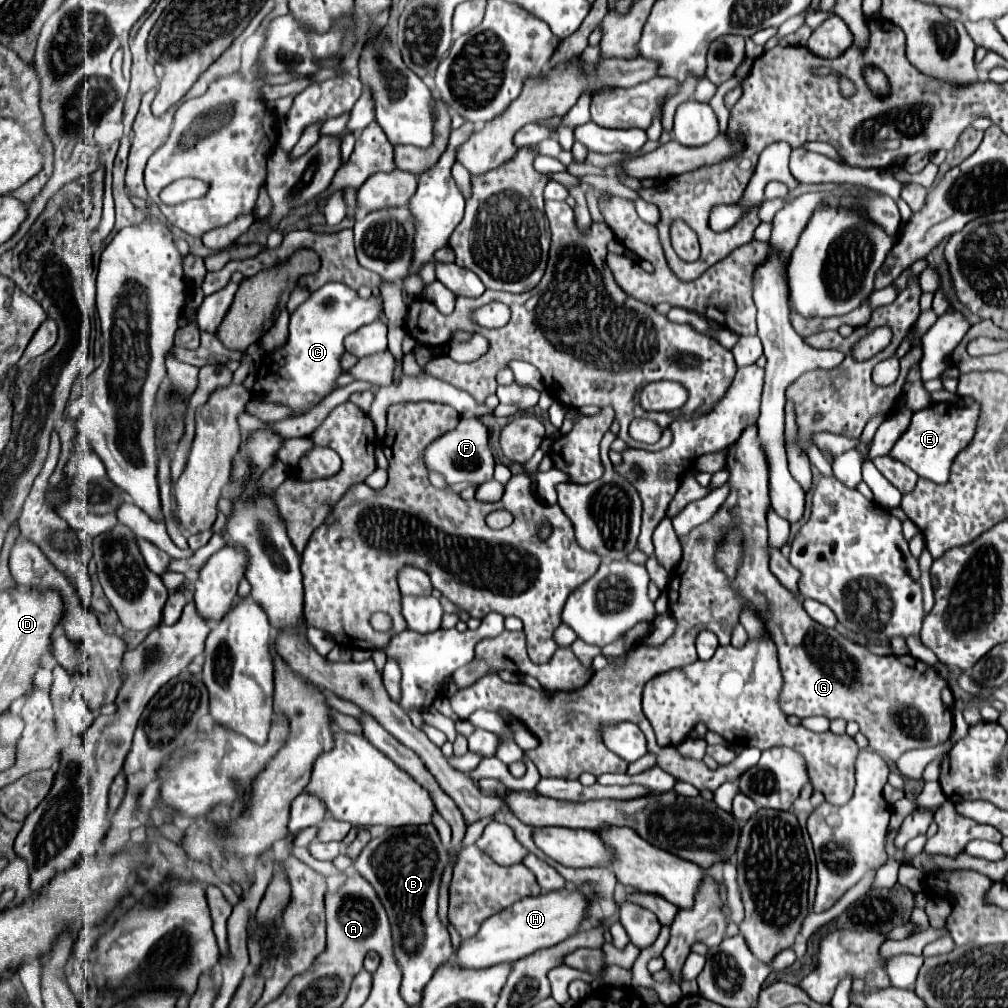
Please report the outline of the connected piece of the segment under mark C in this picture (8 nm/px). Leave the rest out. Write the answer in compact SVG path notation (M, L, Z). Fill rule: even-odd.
M328 282L326 286L314 290L306 302L302 302L290 314L290 334L288 342L266 354L264 366L260 364L258 376L254 382L254 398L258 402L286 406L292 410L290 418L298 418L308 414L322 398L326 398L332 390L336 390L336 380L342 374L342 354L344 338L358 330L364 324L376 320L378 310L382 306L382 298L372 296L370 300L362 300L352 288L342 286L340 282ZM262 368L270 374L278 376L280 382L262 382Z

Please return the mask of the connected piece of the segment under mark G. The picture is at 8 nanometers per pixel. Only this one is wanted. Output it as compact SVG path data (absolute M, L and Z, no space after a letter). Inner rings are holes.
M748 426L748 430L738 438L727 457L725 467L730 470L727 481L730 494L726 502L708 522L694 528L680 540L684 556L668 586L670 610L678 620L678 630L666 644L660 648L646 648L638 644L632 652L626 654L622 668L616 668L616 658L610 658L612 664L608 668L594 672L590 682L574 692L538 692L526 684L504 682L496 674L484 676L476 684L458 690L450 698L456 716L460 720L468 720L476 710L510 710L540 740L538 748L528 750L528 756L536 764L540 776L566 780L578 780L582 772L590 772L594 776L626 772L628 763L620 757L610 757L611 752L604 746L602 726L612 726L626 720L636 722L648 738L648 750L658 756L658 766L664 772L672 774L676 780L690 782L698 790L716 790L726 780L736 782L738 774L754 766L762 752L754 747L742 748L734 762L718 766L718 770L708 770L704 762L682 758L676 748L660 748L656 744L652 726L640 708L642 688L650 678L666 670L696 662L698 656L694 642L702 630L714 632L720 644L730 644L732 626L738 622L742 604L748 602L752 610L762 612L764 616L768 610L768 628L778 646L780 668L784 676L780 706L788 716L854 720L860 724L860 732L868 738L870 748L878 752L888 764L896 764L896 760L906 750L934 747L944 742L950 736L954 724L954 696L948 682L936 672L934 666L920 662L910 654L876 656L864 646L838 634L836 628L820 626L770 572L766 550L766 508L770 506L768 468L758 444L756 426ZM730 524L740 524L746 534L744 562L732 586L714 566L714 550L720 540L720 528Z

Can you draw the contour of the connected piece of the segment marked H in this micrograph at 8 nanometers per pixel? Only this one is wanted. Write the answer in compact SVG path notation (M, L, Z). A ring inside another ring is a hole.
M562 888L538 896L526 896L506 910L486 918L472 938L462 940L456 950L454 964L458 968L482 970L496 964L514 964L536 950L556 946L578 930L586 916L586 904L586 894L578 888Z

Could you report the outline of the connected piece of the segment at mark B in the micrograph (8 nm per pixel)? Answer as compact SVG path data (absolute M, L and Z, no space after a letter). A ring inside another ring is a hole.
M434 824L386 830L378 838L372 838L354 862L354 870L374 886L386 906L392 924L394 954L402 970L400 992L408 1004L420 1002L422 988L454 954L450 934L438 916L438 892L446 866L448 850L442 846Z

